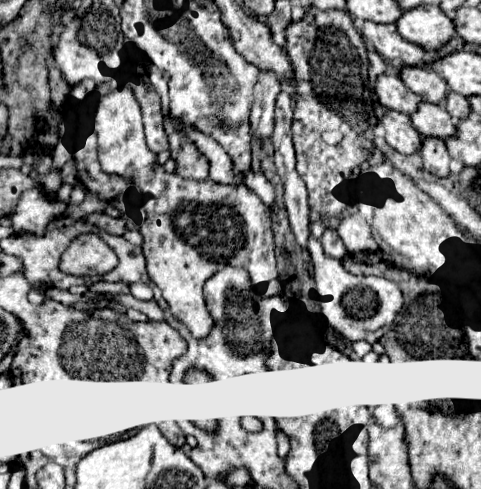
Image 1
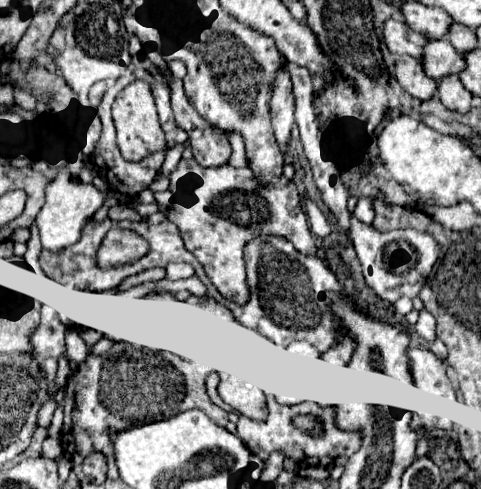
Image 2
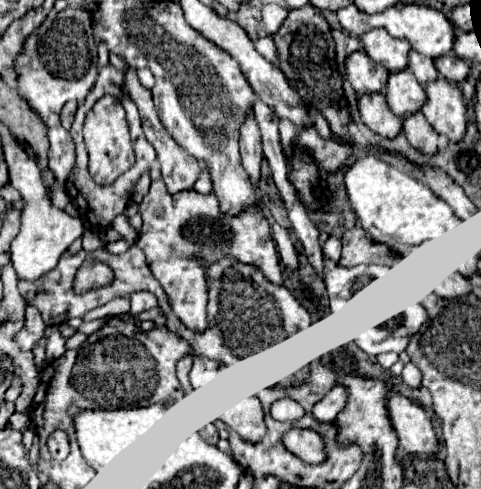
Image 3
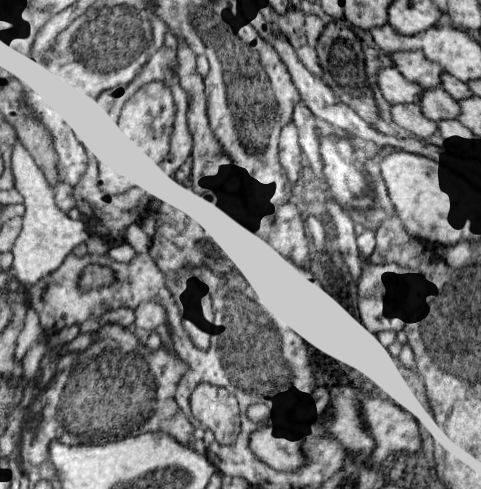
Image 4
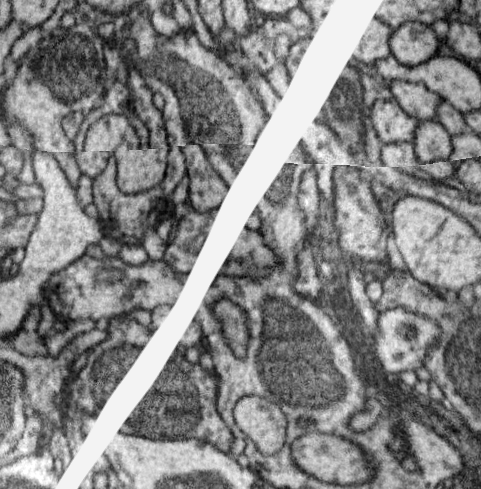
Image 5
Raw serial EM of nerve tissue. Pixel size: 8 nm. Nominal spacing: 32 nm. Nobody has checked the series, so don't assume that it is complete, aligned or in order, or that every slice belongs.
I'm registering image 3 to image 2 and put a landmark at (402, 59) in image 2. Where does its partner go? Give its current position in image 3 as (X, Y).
(369, 95)

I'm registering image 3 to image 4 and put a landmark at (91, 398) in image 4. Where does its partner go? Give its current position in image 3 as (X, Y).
(99, 371)

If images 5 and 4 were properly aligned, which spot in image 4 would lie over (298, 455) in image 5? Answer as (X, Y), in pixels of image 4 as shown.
(251, 447)

